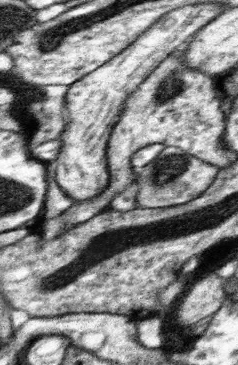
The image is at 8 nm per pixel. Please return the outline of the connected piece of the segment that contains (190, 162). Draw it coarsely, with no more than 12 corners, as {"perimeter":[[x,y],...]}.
{"perimeter":[[174,146],[136,171],[140,208],[197,199],[219,169]]}

